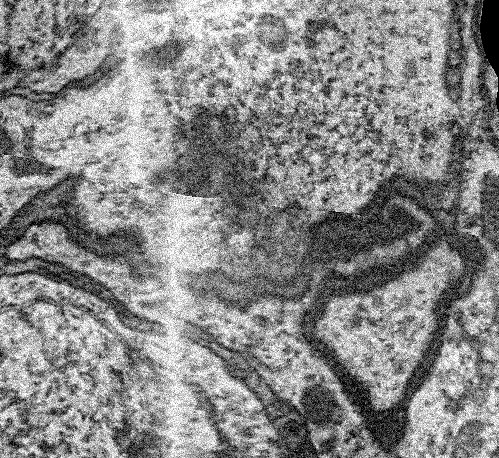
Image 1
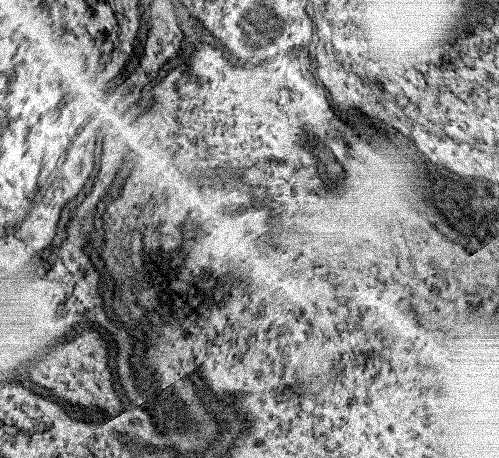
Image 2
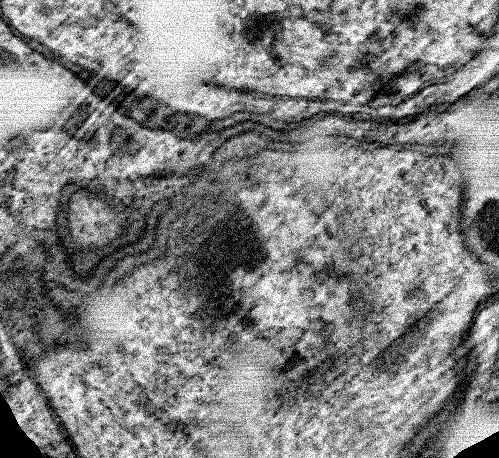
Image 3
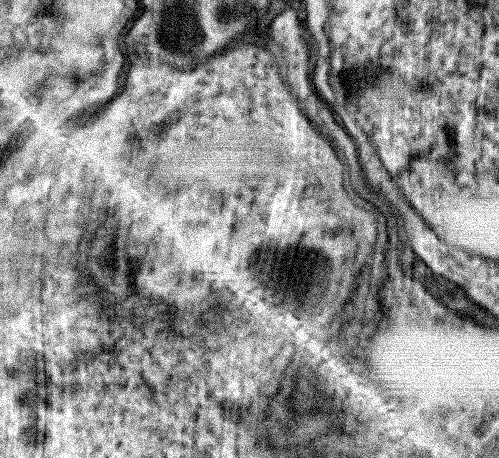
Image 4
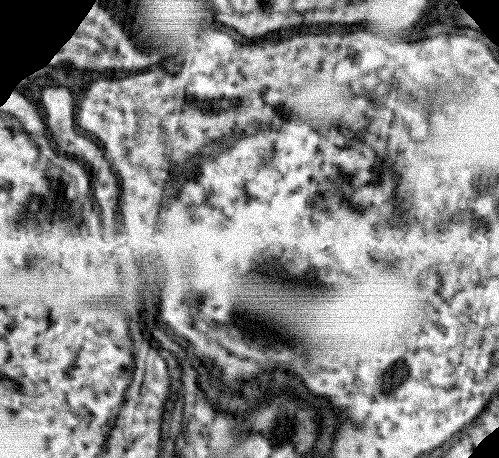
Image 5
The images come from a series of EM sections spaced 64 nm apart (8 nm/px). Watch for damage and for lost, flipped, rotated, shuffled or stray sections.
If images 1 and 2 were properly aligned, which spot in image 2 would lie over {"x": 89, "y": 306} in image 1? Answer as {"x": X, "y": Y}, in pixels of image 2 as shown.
{"x": 110, "y": 67}

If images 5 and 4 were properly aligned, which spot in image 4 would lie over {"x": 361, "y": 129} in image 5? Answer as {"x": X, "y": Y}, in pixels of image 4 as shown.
{"x": 69, "y": 238}

